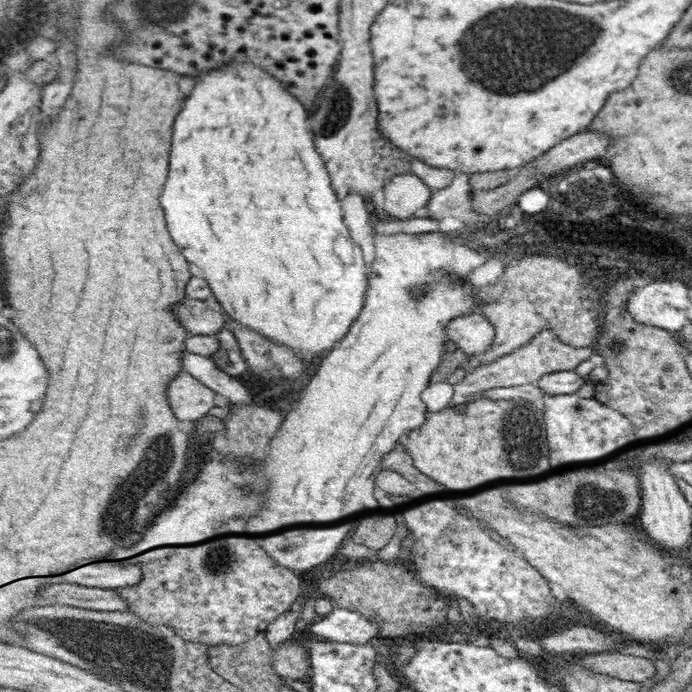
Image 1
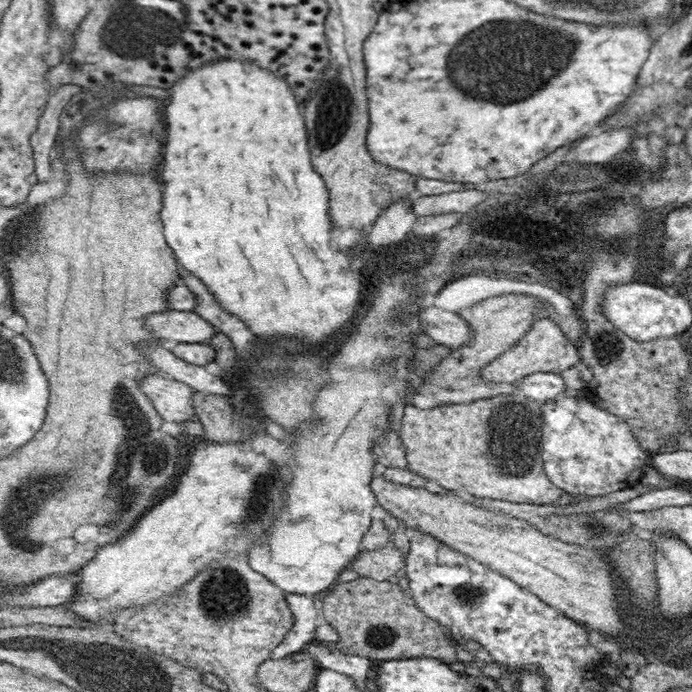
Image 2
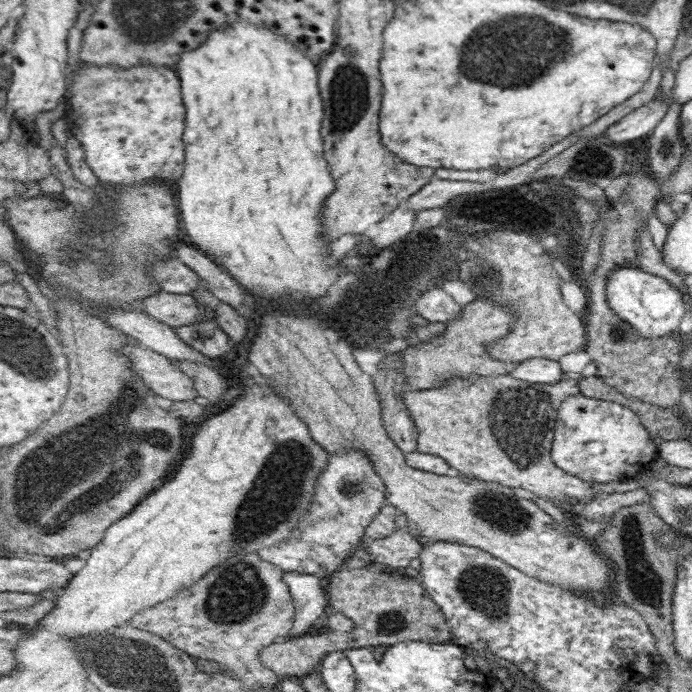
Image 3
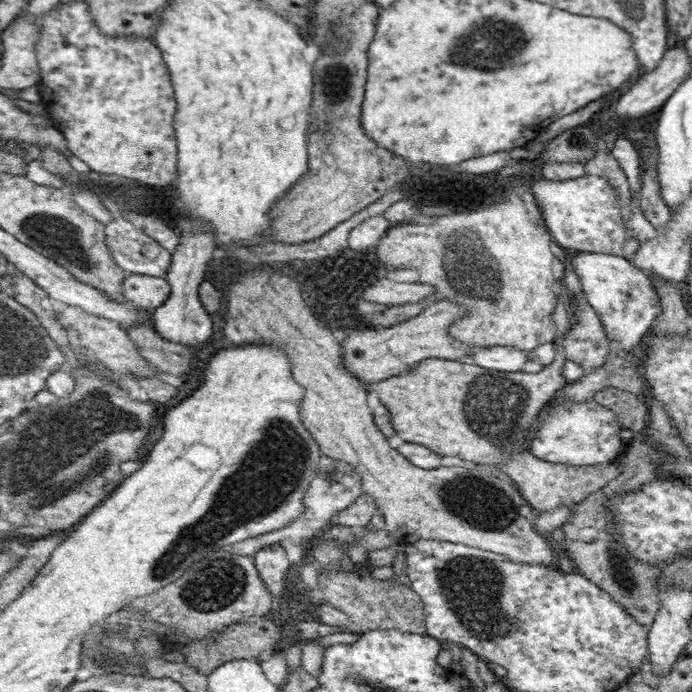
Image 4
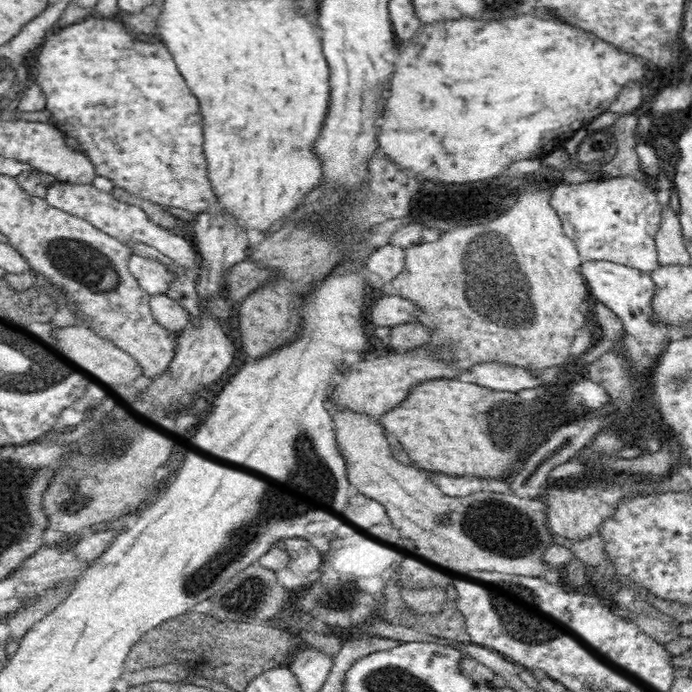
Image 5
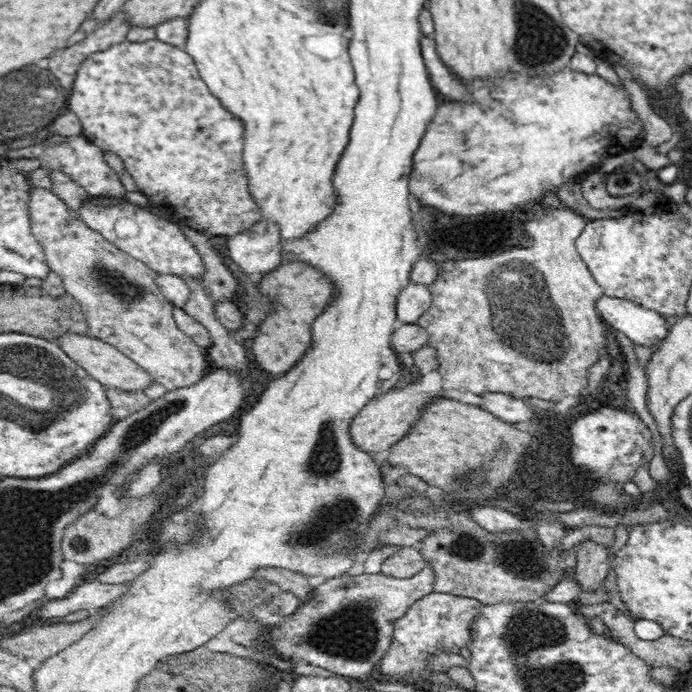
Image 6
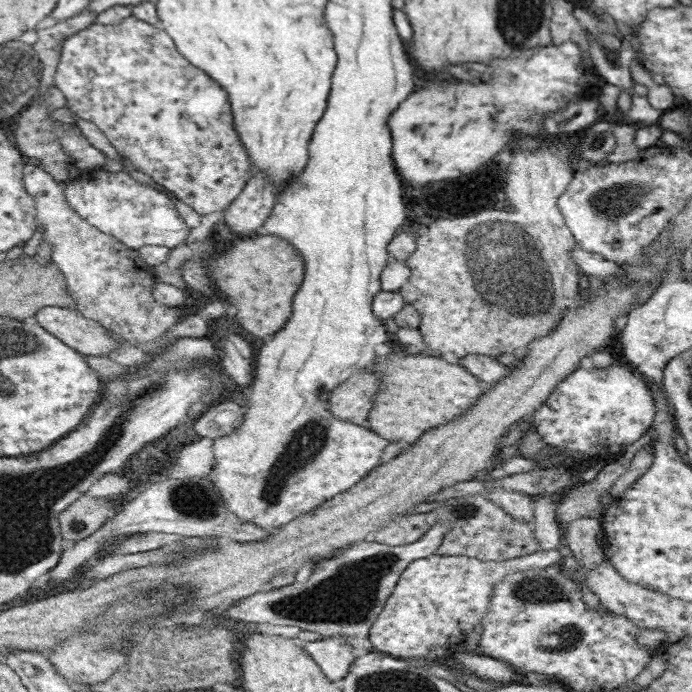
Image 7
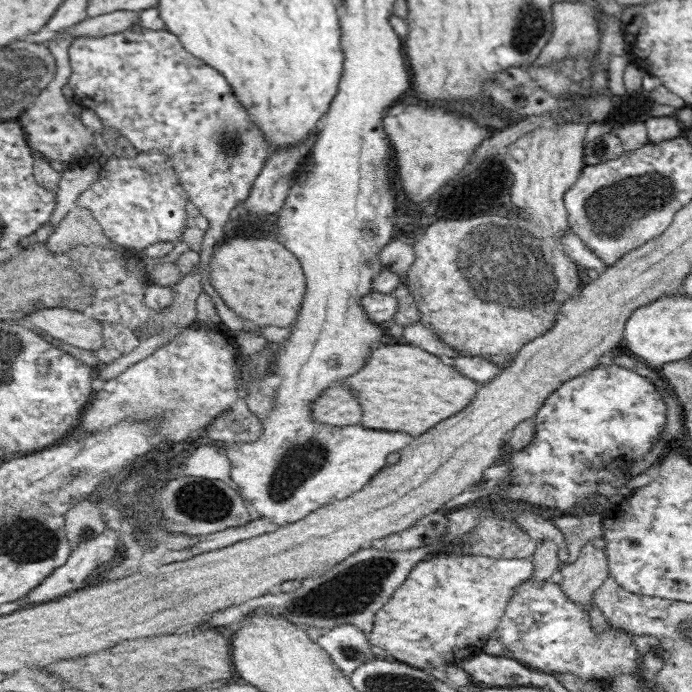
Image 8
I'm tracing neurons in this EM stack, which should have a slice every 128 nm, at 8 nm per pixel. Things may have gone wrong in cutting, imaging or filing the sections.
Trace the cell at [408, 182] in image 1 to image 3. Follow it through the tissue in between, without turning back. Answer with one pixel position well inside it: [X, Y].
[398, 224]

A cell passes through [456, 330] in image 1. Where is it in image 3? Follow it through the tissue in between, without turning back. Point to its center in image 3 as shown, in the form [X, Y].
[434, 305]

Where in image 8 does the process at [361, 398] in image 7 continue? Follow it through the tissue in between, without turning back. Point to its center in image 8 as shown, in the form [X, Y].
[335, 407]

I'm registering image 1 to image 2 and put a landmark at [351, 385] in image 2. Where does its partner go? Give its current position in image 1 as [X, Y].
[361, 382]

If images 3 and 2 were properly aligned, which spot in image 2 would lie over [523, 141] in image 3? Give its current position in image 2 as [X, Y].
[514, 154]

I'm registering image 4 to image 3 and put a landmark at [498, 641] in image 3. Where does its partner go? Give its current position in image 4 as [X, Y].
[471, 630]

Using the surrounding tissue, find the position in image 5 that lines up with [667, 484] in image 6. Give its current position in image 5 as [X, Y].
[650, 446]

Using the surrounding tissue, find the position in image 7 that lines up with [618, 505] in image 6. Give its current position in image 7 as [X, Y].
[606, 462]

